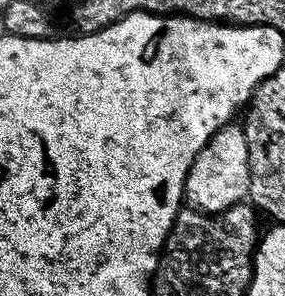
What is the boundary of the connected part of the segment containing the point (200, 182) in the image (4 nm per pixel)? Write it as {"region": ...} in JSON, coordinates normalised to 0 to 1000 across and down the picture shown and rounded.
{"region":[[[811,416],[758,443],[744,470],[688,524],[653,598],[649,676],[716,720],[772,726],[867,676],[877,645],[877,541],[863,443],[846,419]]]}

